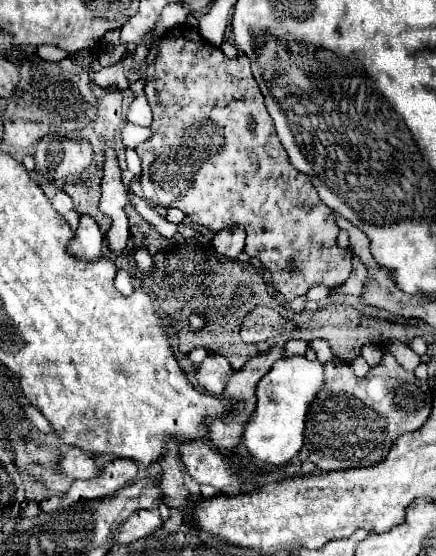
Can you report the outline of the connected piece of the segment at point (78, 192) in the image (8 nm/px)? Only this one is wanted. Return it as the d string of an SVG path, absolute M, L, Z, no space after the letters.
M96 167L96 173L86 179L84 183L68 183L62 187L64 193L68 193L74 201L74 209L78 213L88 213L96 219L96 223L102 227L102 231L106 233L112 225L112 219L106 217L100 209L98 209L98 203L100 203L100 179L102 179L102 169Z

